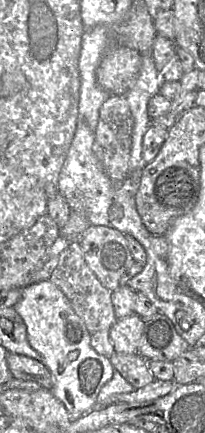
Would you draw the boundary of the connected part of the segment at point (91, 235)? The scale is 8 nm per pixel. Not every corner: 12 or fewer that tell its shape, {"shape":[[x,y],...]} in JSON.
{"shape":[[89,226],[84,260],[113,292],[135,262],[126,236]]}

